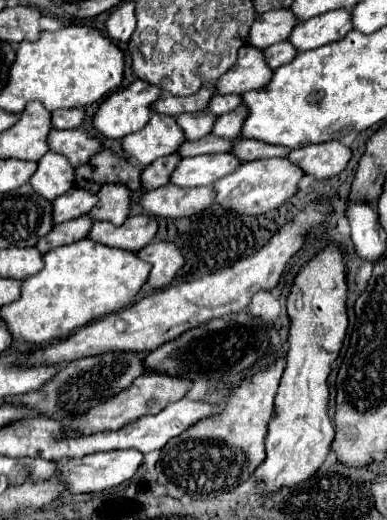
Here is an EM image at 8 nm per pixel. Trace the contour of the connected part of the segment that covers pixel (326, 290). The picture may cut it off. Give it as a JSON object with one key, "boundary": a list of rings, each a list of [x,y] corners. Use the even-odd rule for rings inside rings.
{"boundary":[[[329,246],[297,274],[287,300],[291,318],[287,366],[275,397],[275,418],[269,422],[269,434],[265,438],[267,456],[251,476],[251,480],[265,484],[261,490],[263,496],[309,480],[329,454],[335,430],[327,414],[327,376],[331,374],[331,362],[339,356],[347,330],[345,298],[345,264],[339,248]],[[317,328],[323,328],[323,336],[317,336]]]}

